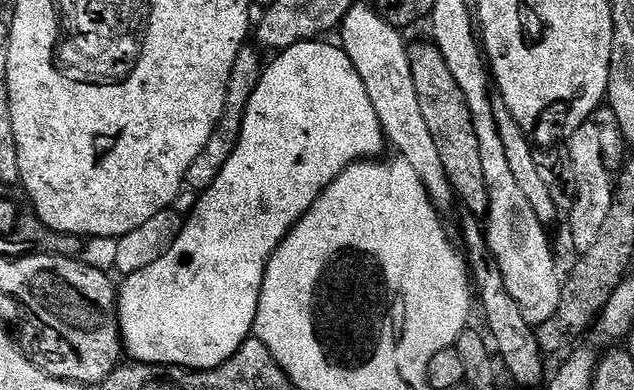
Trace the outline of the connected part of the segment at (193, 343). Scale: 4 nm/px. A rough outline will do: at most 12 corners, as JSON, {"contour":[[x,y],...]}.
{"contour":[[337,43],[265,65],[220,178],[121,281],[139,364],[251,339],[280,242],[384,149]]}

